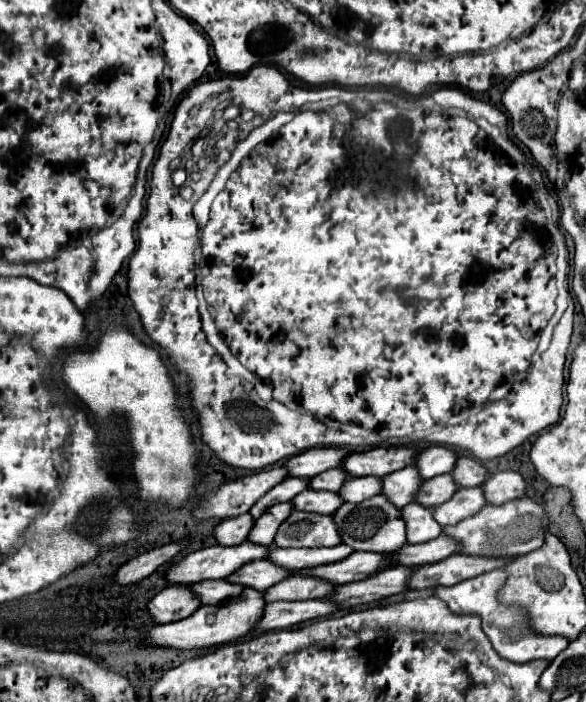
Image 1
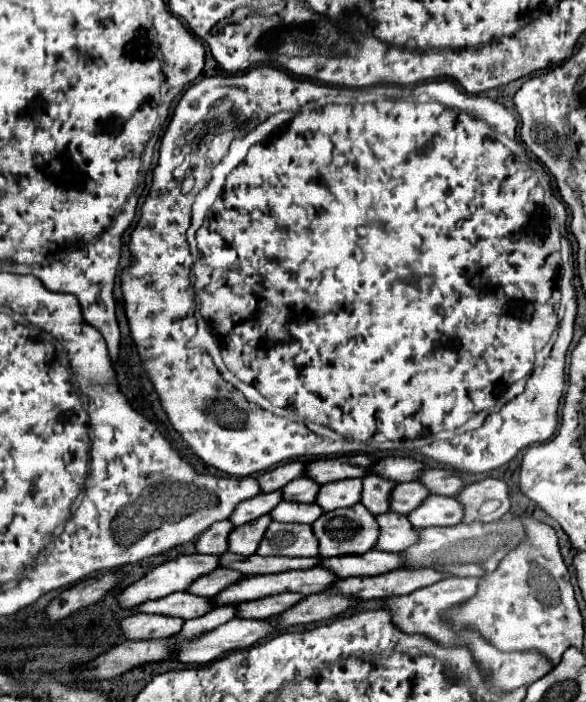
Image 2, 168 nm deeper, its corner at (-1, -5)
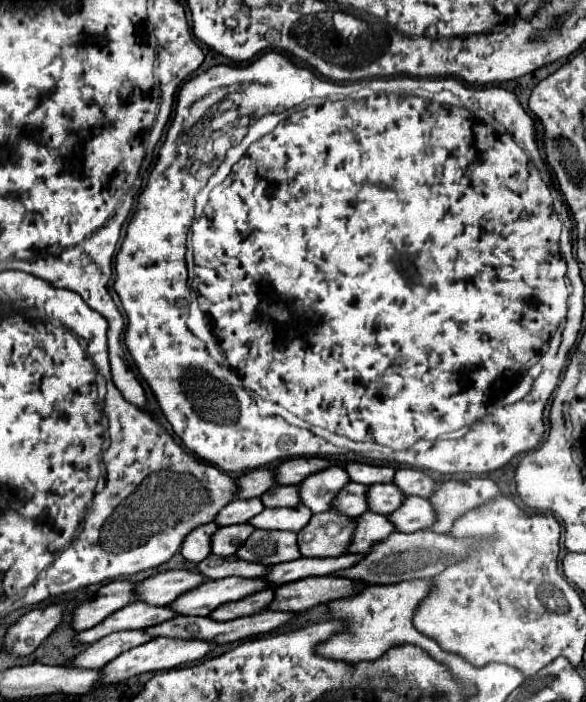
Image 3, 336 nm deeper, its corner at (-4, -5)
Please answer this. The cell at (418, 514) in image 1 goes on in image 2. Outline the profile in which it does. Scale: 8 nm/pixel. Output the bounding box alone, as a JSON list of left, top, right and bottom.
[376,511,418,553]

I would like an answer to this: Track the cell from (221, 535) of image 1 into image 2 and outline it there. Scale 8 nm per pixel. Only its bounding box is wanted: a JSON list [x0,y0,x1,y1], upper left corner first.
[196,521,234,555]

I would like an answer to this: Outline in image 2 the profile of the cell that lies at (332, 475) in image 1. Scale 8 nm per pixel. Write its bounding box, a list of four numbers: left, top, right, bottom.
[282,477,320,503]

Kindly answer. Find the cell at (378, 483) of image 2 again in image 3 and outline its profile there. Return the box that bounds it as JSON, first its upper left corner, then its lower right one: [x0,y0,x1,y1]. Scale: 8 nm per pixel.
[331,483,367,517]

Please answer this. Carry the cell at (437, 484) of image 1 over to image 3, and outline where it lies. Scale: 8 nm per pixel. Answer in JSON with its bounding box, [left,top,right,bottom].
[367,483,403,515]

